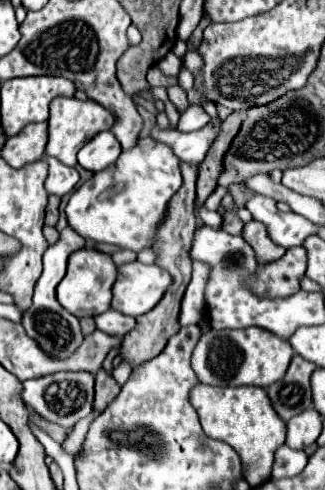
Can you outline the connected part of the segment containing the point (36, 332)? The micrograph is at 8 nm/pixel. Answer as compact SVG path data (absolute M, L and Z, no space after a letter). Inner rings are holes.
M65 227L61 231L61 237L55 245L51 245L45 255L43 255L43 275L39 277L37 285L35 285L35 295L33 295L33 307L23 313L23 327L25 327L25 333L35 339L43 351L47 351L49 355L53 357L59 357L59 359L65 359L69 357L71 353L75 353L75 349L81 345L83 341L83 335L81 335L81 329L79 329L79 319L73 317L69 311L65 311L57 297L55 297L55 289L59 285L59 281L65 277L65 269L67 269L67 259L73 251L77 249L83 249L87 245L87 241L77 235L71 227Z

